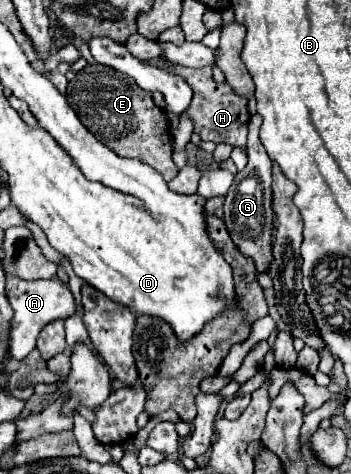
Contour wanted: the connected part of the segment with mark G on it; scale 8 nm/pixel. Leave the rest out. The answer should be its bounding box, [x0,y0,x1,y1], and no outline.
[224,114,274,272]

